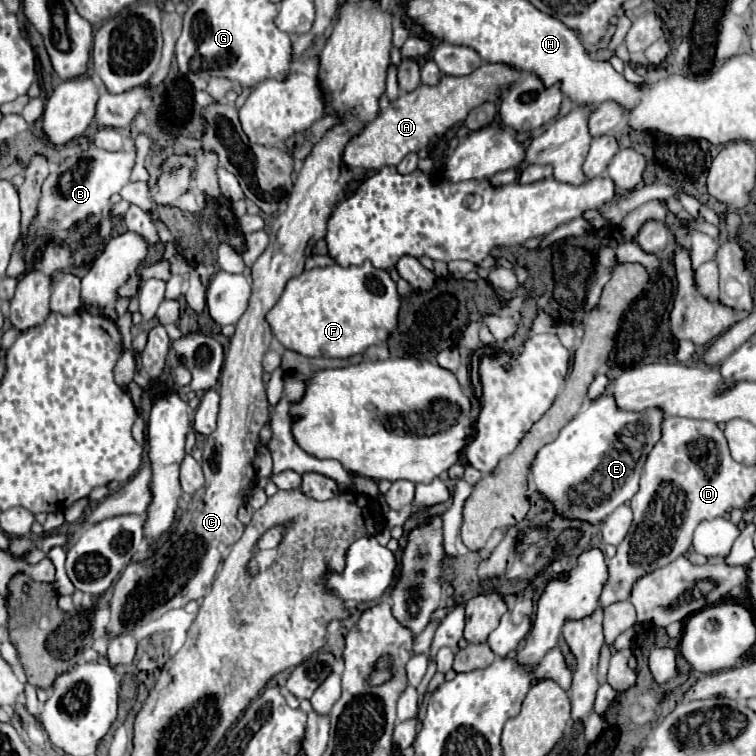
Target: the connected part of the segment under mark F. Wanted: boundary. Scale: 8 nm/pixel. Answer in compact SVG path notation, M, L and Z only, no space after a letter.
M365 260L361 266L313 268L291 278L285 286L283 296L267 314L267 322L271 324L275 338L289 350L295 350L303 356L349 358L355 354L363 354L369 346L387 342L391 332L397 328L399 306L401 300L397 294L397 286L391 280L389 272L373 268L373 264Z

